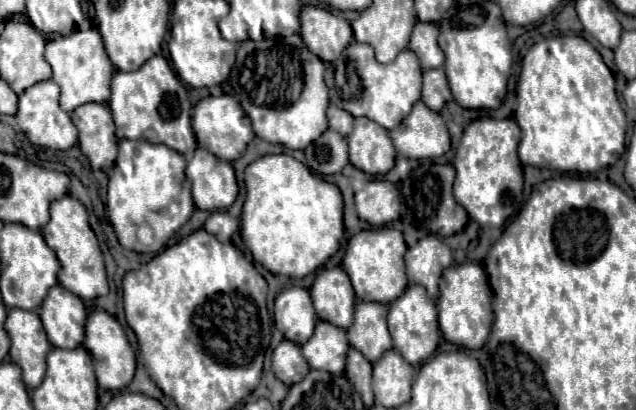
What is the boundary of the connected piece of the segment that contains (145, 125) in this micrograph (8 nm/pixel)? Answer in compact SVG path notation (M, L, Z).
M153 56L135 72L115 72L111 78L109 108L117 126L117 138L143 138L153 144L167 144L181 154L197 146L191 128L191 102L187 88L163 56Z

